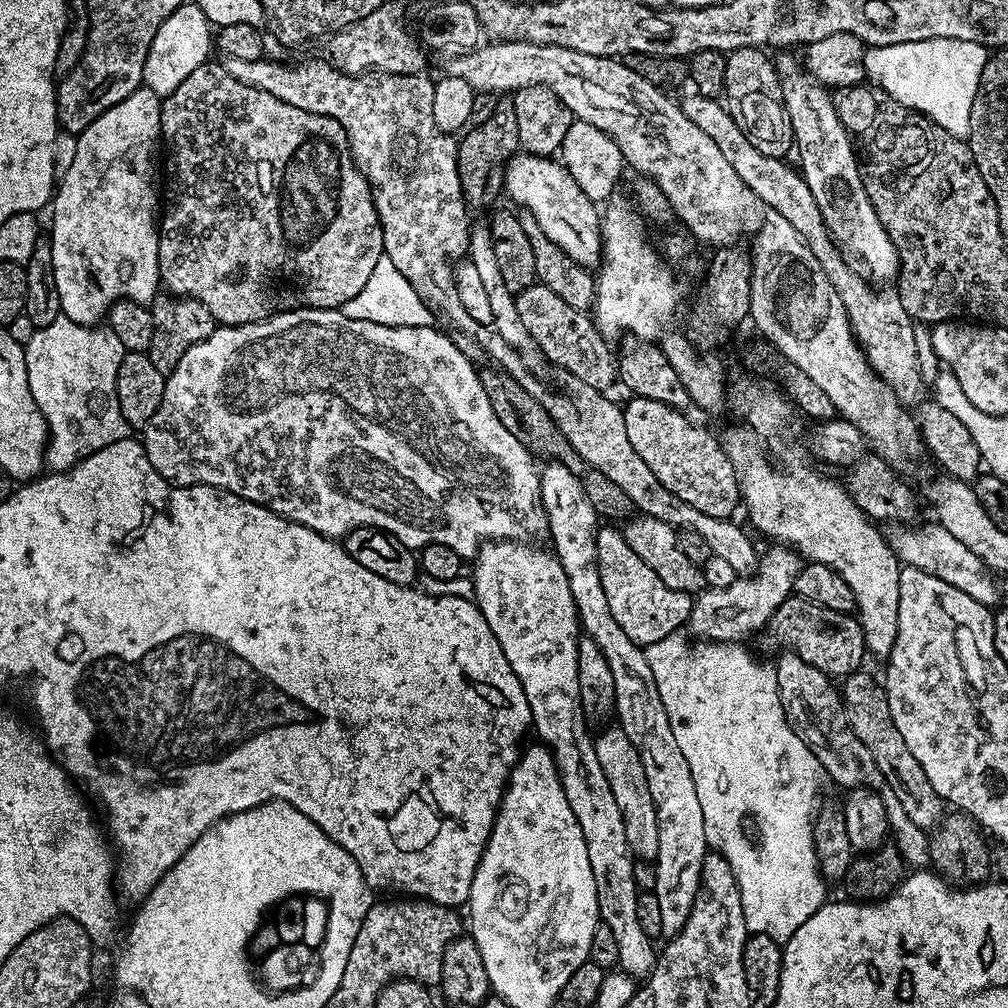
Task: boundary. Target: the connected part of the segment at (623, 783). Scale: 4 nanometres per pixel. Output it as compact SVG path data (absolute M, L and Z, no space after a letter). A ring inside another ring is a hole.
M618 726L597 735L595 742L598 762L602 762L602 770L606 770L610 790L614 790L614 798L618 801L618 810L622 810L622 822L626 822L626 842L630 842L633 857L655 861L658 854L658 810L654 798L650 798L650 782L646 782L646 770L642 770L642 758L638 758L634 742L630 742Z

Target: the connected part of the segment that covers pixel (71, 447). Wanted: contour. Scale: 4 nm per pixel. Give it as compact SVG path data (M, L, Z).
M65 318L50 322L50 326L45 328L35 329L33 337L24 345L26 378L30 394L48 423L46 464L51 471L66 472L79 460L84 460L90 454L129 435L130 425L126 422L126 418L122 418L116 393L118 366L122 366L125 351L122 341L119 340L118 334L114 334L112 328L78 325Z

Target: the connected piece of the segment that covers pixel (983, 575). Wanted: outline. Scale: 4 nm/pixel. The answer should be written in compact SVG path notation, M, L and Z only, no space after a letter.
M939 522L931 523L896 526L893 527L896 529L892 533L887 533L888 544L900 559L901 565L917 568L934 578L942 578L942 582L950 582L954 590L962 590L962 594L970 594L974 602L995 609L1001 603L999 602L1000 588L996 585L993 573L985 566L984 560L978 558L978 554L974 554L974 550L970 550L968 546L962 546L962 542L958 542L958 538L954 538L954 534L950 534L950 530L946 530Z

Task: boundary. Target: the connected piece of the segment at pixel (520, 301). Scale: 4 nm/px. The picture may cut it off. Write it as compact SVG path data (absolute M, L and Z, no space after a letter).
M534 283L526 290L522 290L516 296L516 305L520 311L522 318L522 326L526 326L528 331L528 340L536 343L538 347L544 351L544 356L548 360L553 360L560 368L565 368L571 379L586 382L586 386L608 390L608 387L618 380L618 356L614 351L613 345L604 339L603 334L597 330L593 317L587 311L575 308L574 306L566 306L566 302L562 302L562 298L558 298L558 294L554 294L554 290L550 290L542 283Z

